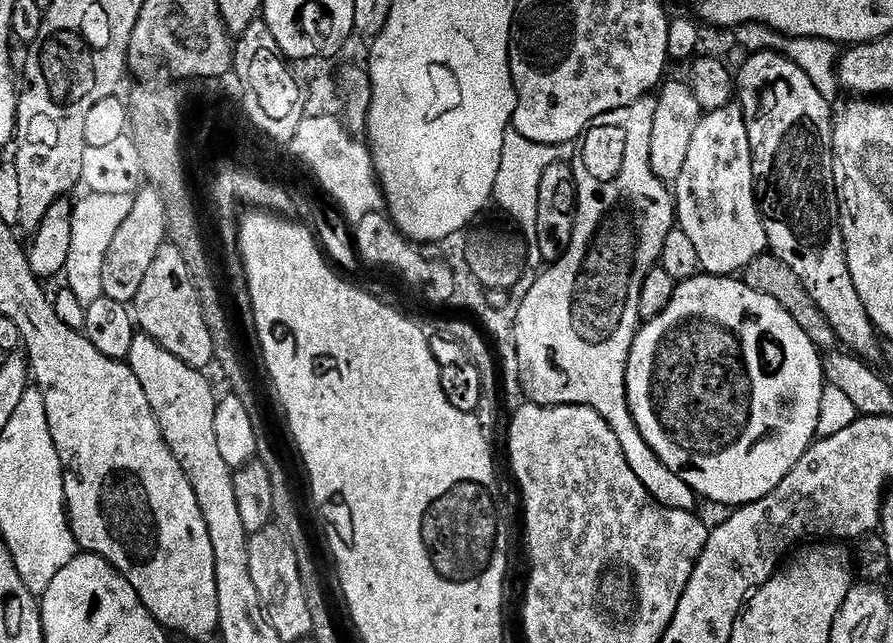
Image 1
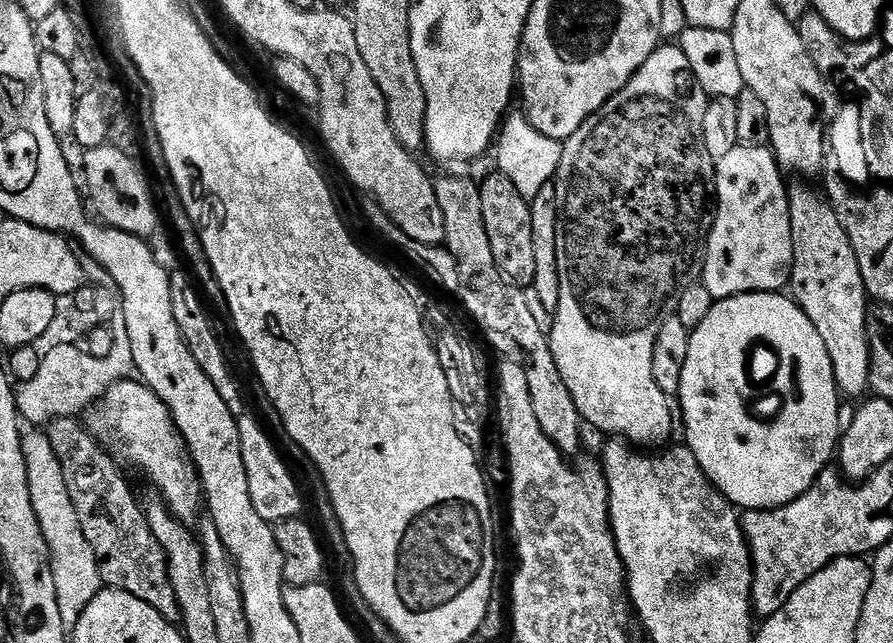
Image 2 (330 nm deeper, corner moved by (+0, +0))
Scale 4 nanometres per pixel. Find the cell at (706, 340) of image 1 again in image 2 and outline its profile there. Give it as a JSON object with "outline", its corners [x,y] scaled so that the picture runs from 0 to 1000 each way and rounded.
{"outline":[[[837,454],[830,460],[819,460],[812,467],[803,467],[798,471],[797,481],[794,482],[788,493],[785,495],[784,504],[781,510],[774,512],[770,526],[770,543],[768,544],[768,557],[764,569],[761,582],[761,600],[759,605],[759,617],[761,616],[761,635],[759,628],[759,641],[766,645],[766,678],[768,683],[768,695],[775,701],[777,712],[782,719],[782,725],[787,734],[793,739],[793,748],[802,757],[812,774],[819,781],[825,792],[829,793],[859,793],[862,790],[875,790],[878,784],[885,782],[886,778],[891,778],[899,765],[908,756],[908,753],[917,743],[918,736],[924,733],[927,714],[933,714],[934,705],[938,697],[938,686],[943,677],[943,653],[941,659],[941,622],[943,624],[942,611],[936,600],[936,589],[934,588],[934,569],[929,563],[929,551],[925,551],[925,538],[920,533],[920,524],[916,521],[916,513],[912,513],[912,501],[907,501],[907,495],[903,495],[899,482],[892,476],[890,467],[884,463],[881,459],[873,454]]]}

